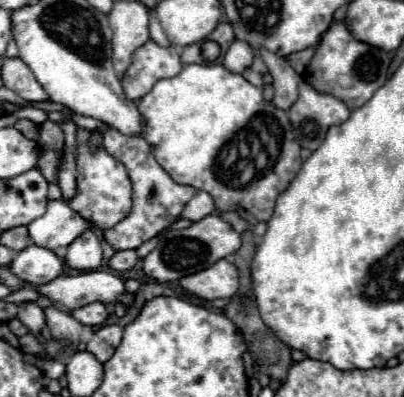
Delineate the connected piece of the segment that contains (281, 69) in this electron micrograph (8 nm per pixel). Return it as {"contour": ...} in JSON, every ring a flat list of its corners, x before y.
{"contour":[[260,53,260,57,264,59,270,75,274,77,274,99,272,103,278,107,278,109,284,109,288,111,296,97,298,97,298,85,302,81,302,77,288,65,288,61,280,55,274,55,274,53]]}

